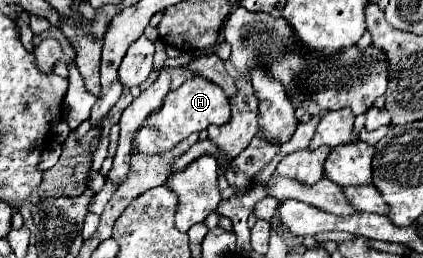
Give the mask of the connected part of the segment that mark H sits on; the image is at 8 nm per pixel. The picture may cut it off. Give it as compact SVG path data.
M191 77L179 89L167 95L161 109L157 109L145 119L143 127L135 137L135 147L139 153L145 155L161 155L173 149L179 141L187 139L191 133L207 129L209 125L225 125L229 117L229 101L223 89L205 77Z

